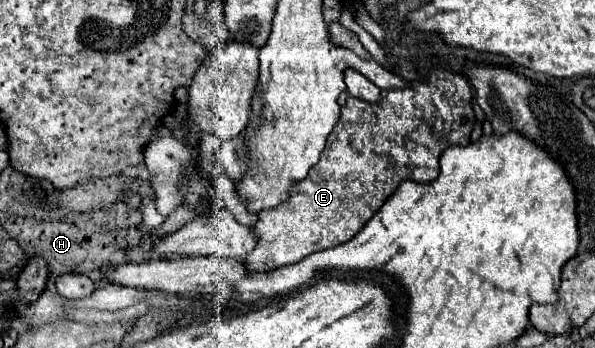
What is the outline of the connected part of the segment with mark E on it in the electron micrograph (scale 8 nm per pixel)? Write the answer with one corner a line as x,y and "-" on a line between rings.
422,41
416,59
418,59
418,71
424,79
416,79
408,83
408,87
404,89
382,91
382,97
376,103
348,97
340,121
336,123
334,131
328,135
320,161
316,163
316,167
312,167
308,179
294,183
290,189
290,197
284,203
256,213
258,221
250,227
256,237
256,247
242,261
248,273
272,271
280,265
296,263
314,251
350,241
368,223
368,219
382,207
382,203
398,189
396,187
398,183
408,179
416,183
432,183
440,175
438,157
442,155
442,151
446,151
452,145
464,147
470,143
470,133
476,123
472,109
472,99
474,99
472,85
468,83
466,77
458,73
452,73
438,65
428,67
426,63
430,61
430,57
434,55
428,43

